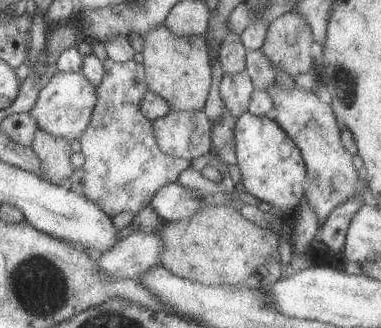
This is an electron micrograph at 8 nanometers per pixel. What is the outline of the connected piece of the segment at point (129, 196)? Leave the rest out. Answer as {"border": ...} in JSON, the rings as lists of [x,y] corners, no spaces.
{"border":[[[106,57],[103,61],[104,74],[96,86],[97,99],[91,112],[91,119],[79,136],[81,153],[85,161],[80,168],[74,168],[68,180],[68,188],[76,194],[91,200],[106,216],[111,219],[120,212],[134,215],[149,206],[153,194],[164,185],[178,182],[179,176],[189,166],[189,160],[178,159],[164,154],[153,135],[153,126],[145,116],[140,114],[139,102],[147,91],[145,72],[142,64],[132,59],[117,63]]]}

